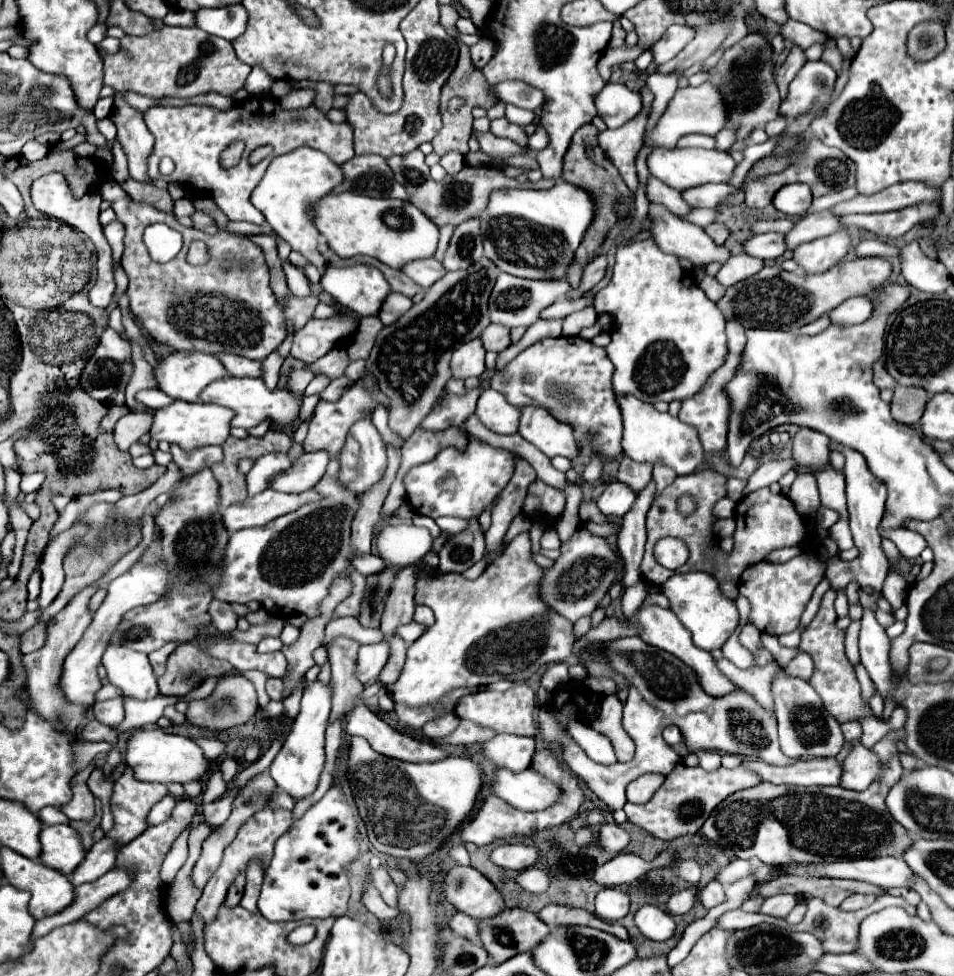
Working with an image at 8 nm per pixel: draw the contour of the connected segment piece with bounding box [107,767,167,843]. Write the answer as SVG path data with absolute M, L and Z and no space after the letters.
M127 767L115 781L115 791L111 797L115 827L107 835L119 843L133 841L147 829L147 813L151 811L151 807L165 795L165 785L139 781L133 777L133 769Z

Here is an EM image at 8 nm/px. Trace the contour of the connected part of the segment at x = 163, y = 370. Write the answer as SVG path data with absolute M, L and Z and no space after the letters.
M175 351L159 361L159 367L155 369L159 389L169 397L183 401L199 401L207 383L225 377L229 377L225 365L215 355L201 351Z

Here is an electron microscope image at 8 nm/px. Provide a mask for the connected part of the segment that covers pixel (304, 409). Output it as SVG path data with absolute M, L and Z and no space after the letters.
M309 395L309 397L303 397L301 411L299 414L301 423L303 423L303 421L309 419L311 415L313 415L313 411L317 403L319 403L319 395Z

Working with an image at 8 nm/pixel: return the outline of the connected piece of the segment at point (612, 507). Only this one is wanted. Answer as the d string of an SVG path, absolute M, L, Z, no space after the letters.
M609 483L601 497L597 499L597 507L603 515L619 515L623 517L635 503L635 493L629 487L623 487L623 483Z

